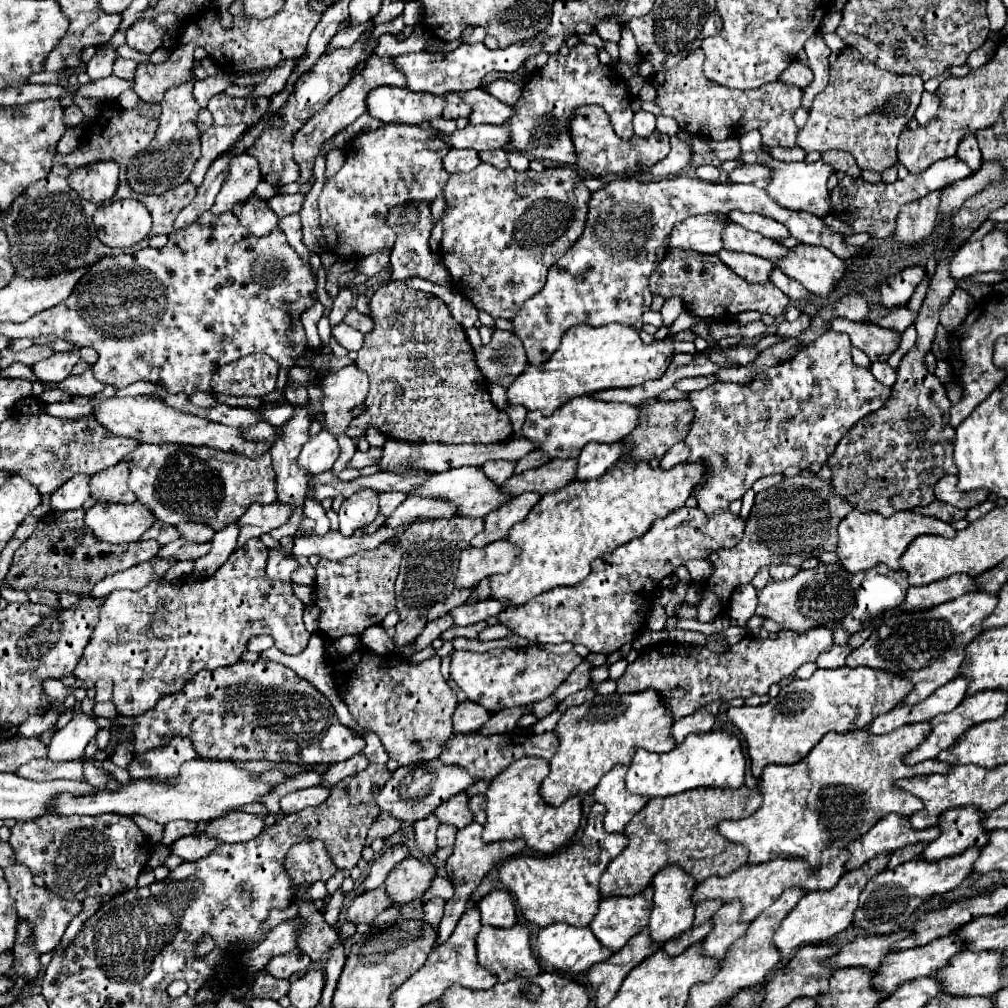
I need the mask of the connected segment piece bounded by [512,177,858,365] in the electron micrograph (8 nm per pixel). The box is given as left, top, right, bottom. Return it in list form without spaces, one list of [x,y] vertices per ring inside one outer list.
[[[690,177],[652,183],[640,183],[636,179],[610,181],[600,191],[592,193],[582,237],[570,247],[570,251],[566,251],[554,269],[550,269],[542,291],[530,297],[518,311],[518,317],[512,319],[514,335],[522,339],[528,363],[540,365],[546,361],[558,349],[560,335],[572,325],[590,323],[592,327],[602,327],[608,323],[620,323],[632,327],[640,321],[642,313],[648,311],[652,303],[648,277],[666,255],[666,239],[674,223],[684,221],[690,215],[728,213],[732,209],[740,209],[744,213],[756,211],[764,217],[772,217],[786,225],[794,239],[810,245],[822,245],[840,259],[850,259],[858,251],[856,247],[848,247],[842,241],[842,235],[832,233],[820,217],[810,213],[790,213],[754,185],[706,183]]]

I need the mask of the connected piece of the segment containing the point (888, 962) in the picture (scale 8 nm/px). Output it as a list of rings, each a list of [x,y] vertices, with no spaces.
[[[952,933],[948,937],[940,937],[940,939],[934,939],[930,941],[928,945],[922,945],[922,947],[916,947],[916,949],[906,949],[906,951],[892,951],[890,955],[886,955],[882,959],[882,965],[878,967],[876,971],[876,977],[874,977],[874,985],[882,991],[882,993],[894,993],[904,981],[914,981],[918,977],[928,977],[928,975],[934,975],[936,971],[940,969],[946,969],[946,965],[950,965],[950,959],[960,951],[964,949],[966,943],[960,939],[958,933]]]

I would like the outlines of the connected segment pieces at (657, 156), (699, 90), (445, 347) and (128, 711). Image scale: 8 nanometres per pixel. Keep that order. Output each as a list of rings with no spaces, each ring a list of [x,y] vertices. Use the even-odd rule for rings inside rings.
[[[584,105],[576,109],[570,119],[570,131],[572,131],[576,155],[578,155],[578,167],[588,171],[594,177],[608,175],[608,173],[648,173],[670,151],[668,135],[660,131],[654,131],[646,139],[636,135],[630,141],[618,139],[618,135],[612,131],[608,115],[598,105]]]
[[[701,48],[682,59],[676,67],[666,73],[656,75],[656,99],[654,103],[662,109],[662,115],[674,117],[682,131],[692,135],[700,135],[704,139],[722,141],[726,137],[742,135],[750,129],[758,129],[762,133],[766,147],[796,147],[798,127],[794,123],[794,111],[800,107],[802,89],[794,85],[786,85],[774,81],[770,85],[762,85],[762,89],[752,91],[736,91],[716,81],[710,81],[704,71],[705,55]],[[694,123],[694,125],[686,125]]]
[[[404,279],[388,281],[372,293],[370,317],[374,329],[364,335],[364,345],[356,357],[358,369],[368,373],[370,393],[364,401],[364,411],[356,415],[346,429],[350,439],[364,437],[370,427],[376,427],[388,439],[412,443],[500,443],[512,435],[510,417],[506,411],[498,411],[490,401],[486,381],[476,367],[464,327],[452,317],[442,299],[408,287]]]
[[[254,539],[248,541],[242,549],[234,551],[228,561],[210,577],[182,577],[170,583],[156,581],[140,591],[110,593],[104,597],[98,625],[94,627],[92,639],[86,645],[74,675],[84,683],[96,683],[104,677],[112,679],[116,711],[120,715],[136,717],[152,709],[160,697],[180,691],[196,673],[236,663],[246,651],[248,639],[254,635],[264,633],[274,637],[276,647],[288,655],[302,653],[308,645],[308,631],[302,623],[304,603],[292,593],[292,583],[274,583],[266,577],[266,559],[268,549],[260,543],[260,539]]]

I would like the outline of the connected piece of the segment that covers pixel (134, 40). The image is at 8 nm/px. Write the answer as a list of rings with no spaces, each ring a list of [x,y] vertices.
[[[138,21],[126,31],[126,45],[142,53],[152,53],[160,47],[162,35],[154,21]]]

